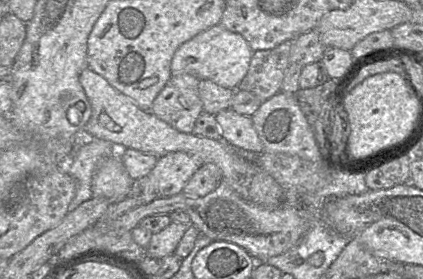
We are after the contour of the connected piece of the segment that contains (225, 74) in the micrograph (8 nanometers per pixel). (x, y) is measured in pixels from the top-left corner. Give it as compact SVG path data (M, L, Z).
M221 24L215 25L183 43L176 50L171 62L172 75L192 74L224 88L238 89L248 72L253 52L242 35Z

